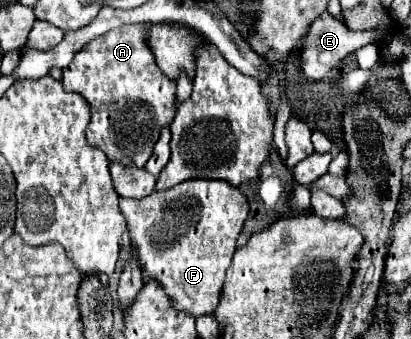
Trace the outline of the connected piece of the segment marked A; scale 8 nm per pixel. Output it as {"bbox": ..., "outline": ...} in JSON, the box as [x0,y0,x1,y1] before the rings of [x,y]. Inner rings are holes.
{"bbox":[62,23,176,167],"outline":[[[138,23],[138,25],[122,25],[122,29],[112,29],[102,35],[100,41],[92,41],[84,45],[68,67],[62,69],[62,85],[66,91],[80,93],[92,109],[92,119],[86,129],[86,139],[90,145],[102,149],[110,161],[120,161],[126,165],[144,167],[150,159],[156,139],[160,139],[162,127],[170,125],[176,115],[176,81],[168,79],[160,67],[156,67],[156,59],[152,51],[148,51],[148,27],[152,23]]]}

